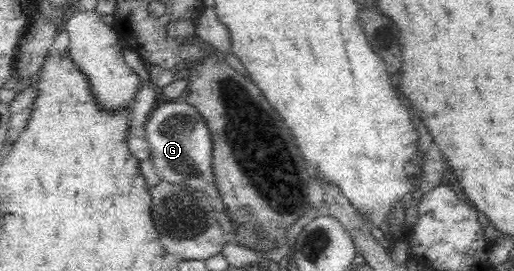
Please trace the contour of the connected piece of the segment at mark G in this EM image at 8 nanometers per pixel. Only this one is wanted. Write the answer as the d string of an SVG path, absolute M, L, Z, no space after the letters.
M185 101L161 102L150 111L148 120L143 124L141 134L151 147L149 159L162 180L173 184L184 183L195 191L204 191L215 206L216 220L223 228L225 236L228 236L234 243L240 244L237 241L237 234L242 226L239 226L238 222L230 217L229 210L226 209L218 195L213 164L211 164L213 158L211 135L207 129L206 120L202 118L198 109Z

